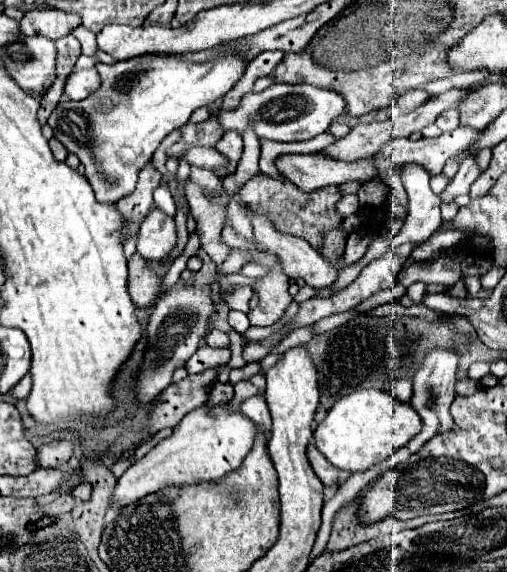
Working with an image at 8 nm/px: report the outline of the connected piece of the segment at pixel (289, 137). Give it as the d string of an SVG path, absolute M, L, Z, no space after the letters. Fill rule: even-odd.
M273 84L259 94L249 92L241 100L241 106L237 110L219 110L215 112L215 116L219 116L223 130L237 130L239 134L243 134L251 122L261 140L269 138L277 142L301 142L329 130L329 124L343 110L345 98L341 98L341 94L337 94L335 90L317 88L311 84Z

